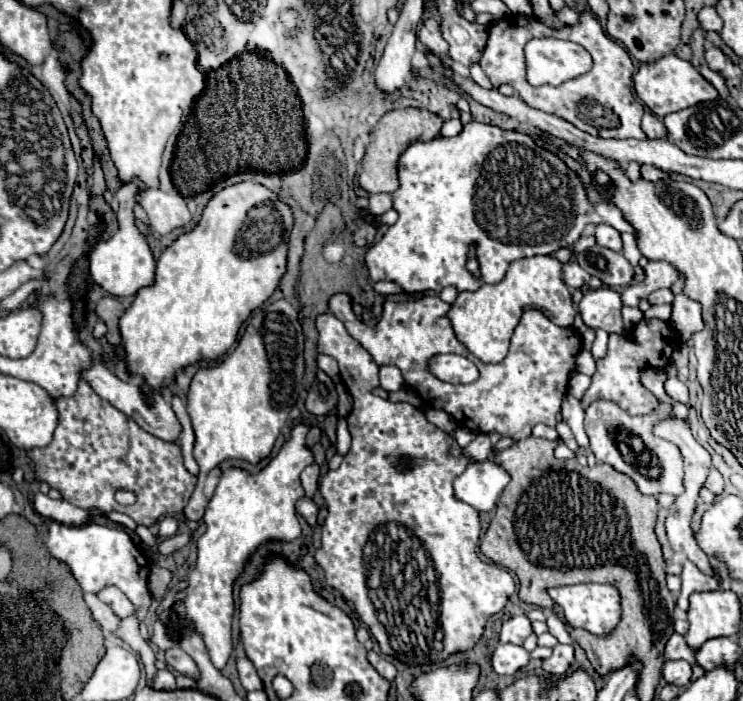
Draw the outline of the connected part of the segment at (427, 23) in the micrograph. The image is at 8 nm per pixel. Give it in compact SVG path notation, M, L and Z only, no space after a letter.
M430 18L430 20L424 20L424 26L420 30L420 42L430 50L434 52L436 56L442 56L448 52L448 42L442 38L440 34L440 22Z

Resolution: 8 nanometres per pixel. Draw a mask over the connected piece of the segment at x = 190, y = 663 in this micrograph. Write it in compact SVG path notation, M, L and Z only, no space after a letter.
M180 648L166 650L166 664L168 664L168 668L172 668L172 670L184 674L184 676L194 676L194 678L200 676L194 660Z

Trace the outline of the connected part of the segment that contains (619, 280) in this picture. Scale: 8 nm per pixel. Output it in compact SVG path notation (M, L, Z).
M598 244L578 254L576 262L590 276L598 276L604 286L626 286L634 278L634 268L622 252L614 252Z

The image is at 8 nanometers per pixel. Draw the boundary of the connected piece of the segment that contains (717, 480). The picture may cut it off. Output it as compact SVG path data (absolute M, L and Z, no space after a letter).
M710 468L710 474L708 474L704 486L706 486L710 492L714 492L714 494L722 494L722 490L724 490L724 480L722 480L722 476L720 476L720 472L718 472L716 468Z

